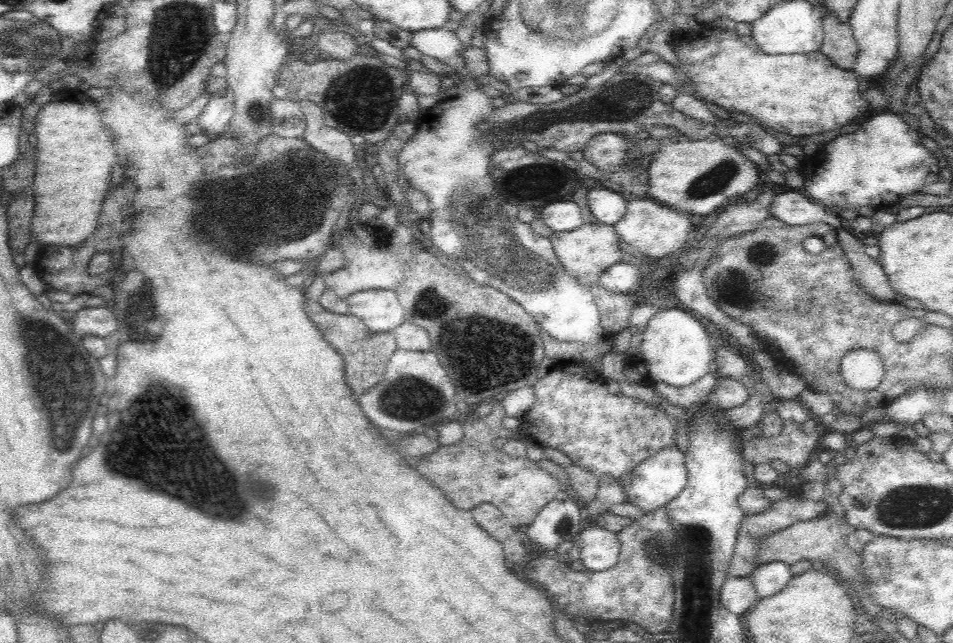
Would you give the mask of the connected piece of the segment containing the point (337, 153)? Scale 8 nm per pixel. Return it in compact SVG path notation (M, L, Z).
M303 100L301 104L304 116L306 116L306 130L303 140L317 152L322 152L340 166L352 169L355 162L354 145L348 134L341 133L337 129L325 126L323 110L314 102Z

